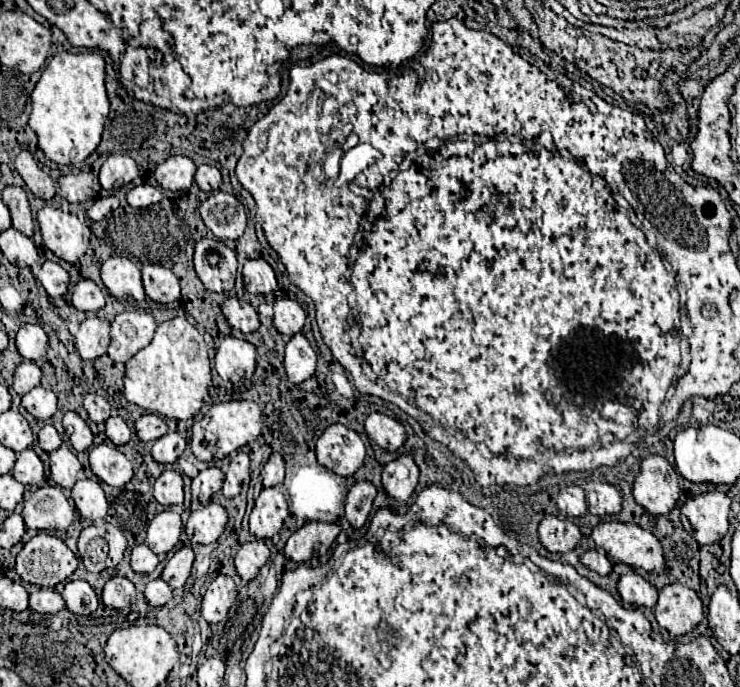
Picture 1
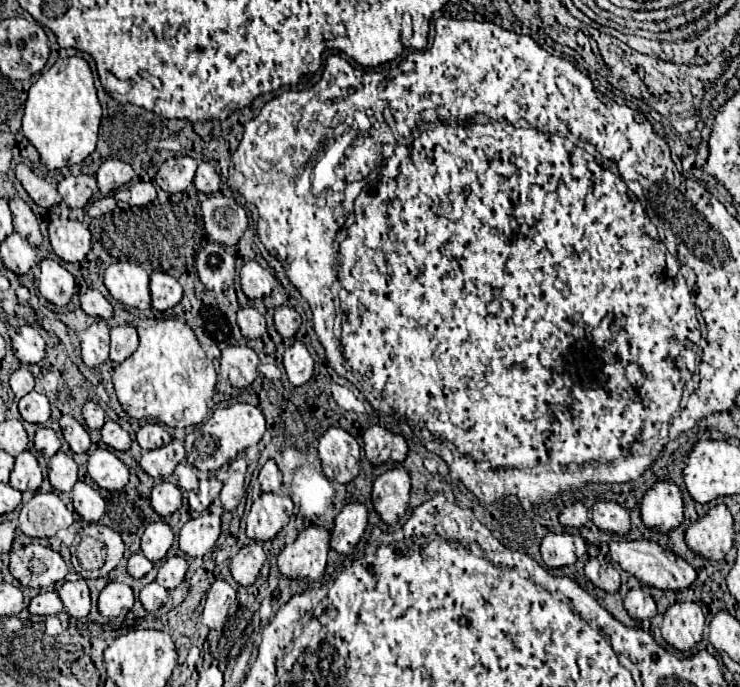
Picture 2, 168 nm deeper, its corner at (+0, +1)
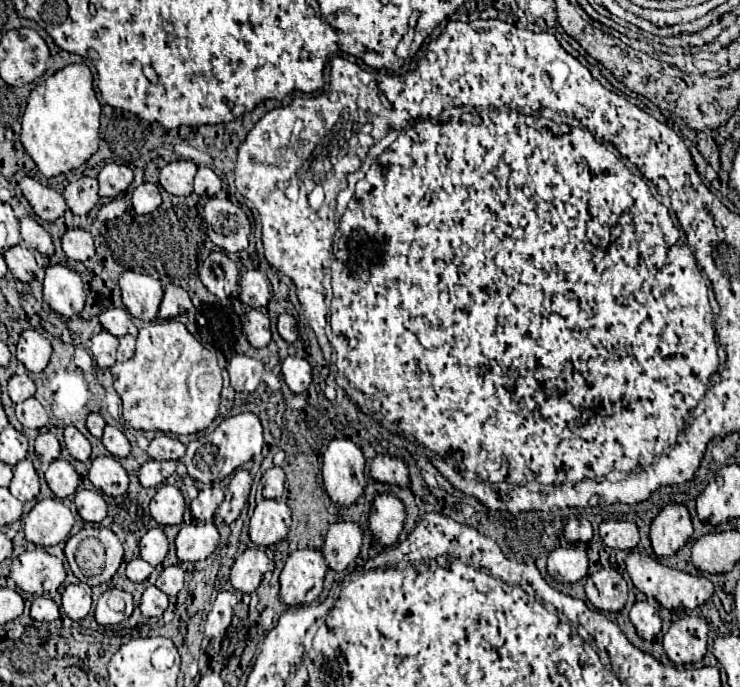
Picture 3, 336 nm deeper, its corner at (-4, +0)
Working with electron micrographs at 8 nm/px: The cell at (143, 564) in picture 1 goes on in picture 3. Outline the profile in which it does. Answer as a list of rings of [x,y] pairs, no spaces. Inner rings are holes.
[[[133,559],[129,565],[127,565],[127,577],[135,583],[141,583],[145,581],[149,575],[153,573],[153,565],[149,565],[147,561],[143,559]]]

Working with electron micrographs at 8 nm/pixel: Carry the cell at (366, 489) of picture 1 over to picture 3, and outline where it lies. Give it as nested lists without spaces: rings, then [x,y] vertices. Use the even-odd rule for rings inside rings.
[[[355,521],[333,523],[327,531],[323,555],[329,563],[329,569],[343,571],[357,555],[363,543],[363,529]]]

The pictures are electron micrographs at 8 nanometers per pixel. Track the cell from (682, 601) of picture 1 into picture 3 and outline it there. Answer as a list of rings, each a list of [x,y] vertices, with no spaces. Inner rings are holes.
[[[685,615],[673,621],[663,637],[663,647],[667,657],[675,665],[701,661],[707,651],[707,633],[709,625],[703,617]]]

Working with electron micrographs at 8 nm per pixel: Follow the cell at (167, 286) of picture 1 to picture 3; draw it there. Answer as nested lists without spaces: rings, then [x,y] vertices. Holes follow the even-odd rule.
[[[165,285],[165,295],[159,307],[159,321],[165,319],[173,319],[181,313],[185,313],[191,307],[191,299],[187,295],[187,291],[183,291],[177,285]]]

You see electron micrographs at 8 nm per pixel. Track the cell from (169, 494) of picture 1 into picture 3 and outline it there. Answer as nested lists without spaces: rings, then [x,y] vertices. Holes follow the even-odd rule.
[[[161,485],[151,499],[151,517],[159,525],[177,525],[181,523],[185,511],[185,499],[183,493],[175,485]]]

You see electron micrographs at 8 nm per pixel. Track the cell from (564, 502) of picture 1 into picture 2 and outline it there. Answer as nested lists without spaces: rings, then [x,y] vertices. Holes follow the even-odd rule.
[[[573,502],[559,514],[559,522],[565,528],[581,528],[587,524],[587,520],[589,520],[589,512],[581,502]]]

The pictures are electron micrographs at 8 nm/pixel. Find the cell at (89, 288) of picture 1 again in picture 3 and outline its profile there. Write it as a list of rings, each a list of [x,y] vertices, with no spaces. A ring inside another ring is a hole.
[[[105,307],[101,309],[101,313],[97,315],[101,325],[113,333],[115,337],[123,337],[127,333],[131,335],[137,335],[137,327],[133,325],[133,321],[129,319],[129,315],[123,311],[123,309],[117,309],[117,307]]]

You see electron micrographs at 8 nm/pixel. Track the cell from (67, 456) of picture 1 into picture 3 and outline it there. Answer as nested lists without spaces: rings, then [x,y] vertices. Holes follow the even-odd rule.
[[[55,459],[49,465],[49,469],[45,471],[45,479],[47,479],[47,485],[51,487],[51,491],[59,499],[73,495],[77,491],[77,483],[79,483],[79,475],[75,473],[73,465],[65,459]]]

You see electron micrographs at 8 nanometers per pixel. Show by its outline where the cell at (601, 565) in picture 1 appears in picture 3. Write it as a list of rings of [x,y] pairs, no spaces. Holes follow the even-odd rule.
[[[599,569],[587,577],[585,593],[601,611],[619,611],[627,601],[627,581],[615,569]]]

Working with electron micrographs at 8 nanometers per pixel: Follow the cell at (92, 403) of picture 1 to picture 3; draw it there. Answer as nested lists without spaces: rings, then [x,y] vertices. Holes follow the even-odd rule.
[[[91,413],[89,417],[87,417],[87,429],[89,429],[89,433],[93,435],[93,437],[101,437],[103,435],[103,427],[105,427],[105,419],[99,415],[99,413]]]

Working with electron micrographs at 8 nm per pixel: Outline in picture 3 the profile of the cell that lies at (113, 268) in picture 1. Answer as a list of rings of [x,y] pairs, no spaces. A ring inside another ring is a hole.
[[[123,271],[119,277],[121,297],[127,311],[143,321],[153,321],[159,311],[159,303],[163,297],[163,287],[157,279],[145,273]]]

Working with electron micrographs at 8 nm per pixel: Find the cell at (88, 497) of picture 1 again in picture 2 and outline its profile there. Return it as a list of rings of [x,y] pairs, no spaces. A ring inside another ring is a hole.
[[[81,480],[73,486],[71,500],[73,500],[75,512],[87,522],[97,522],[105,514],[105,500],[99,496],[95,488],[91,488]]]

